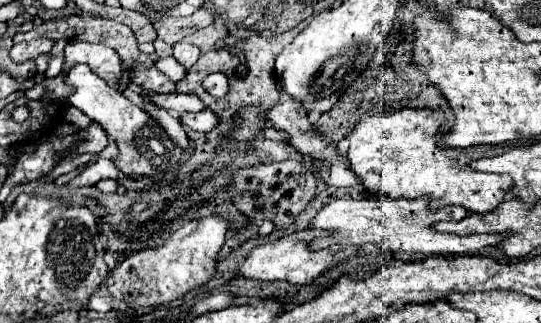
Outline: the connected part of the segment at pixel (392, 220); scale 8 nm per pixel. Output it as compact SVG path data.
M365 198L365 200L335 200L331 204L327 204L325 208L321 208L317 212L317 216L311 222L311 228L321 228L321 230L335 230L335 234L327 236L327 238L317 238L313 240L313 244L309 246L311 250L321 250L321 248L329 248L333 244L341 244L341 246L363 246L363 244L375 244L383 250L391 250L391 252L419 252L419 254L479 254L485 246L497 246L505 240L507 234L471 234L471 236L455 236L455 234L443 234L433 230L433 226L441 220L463 220L465 216L469 216L471 212L463 206L443 206L443 208L429 208L429 200L393 200L393 198Z

